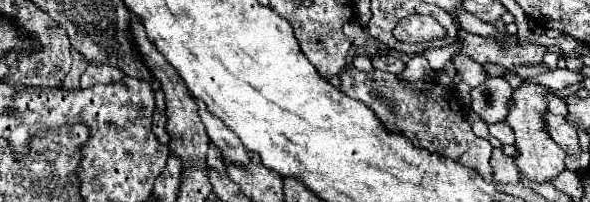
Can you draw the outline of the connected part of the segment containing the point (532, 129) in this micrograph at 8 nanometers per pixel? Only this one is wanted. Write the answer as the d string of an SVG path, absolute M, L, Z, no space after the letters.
M522 81L520 87L516 87L512 91L514 105L510 107L510 113L508 113L508 125L516 133L516 143L514 143L518 149L516 165L518 165L520 173L526 179L530 179L532 183L550 183L566 169L564 167L564 151L552 141L550 133L546 131L546 119L544 119L544 115L548 113L546 95L548 95L548 87L544 87L540 83Z

